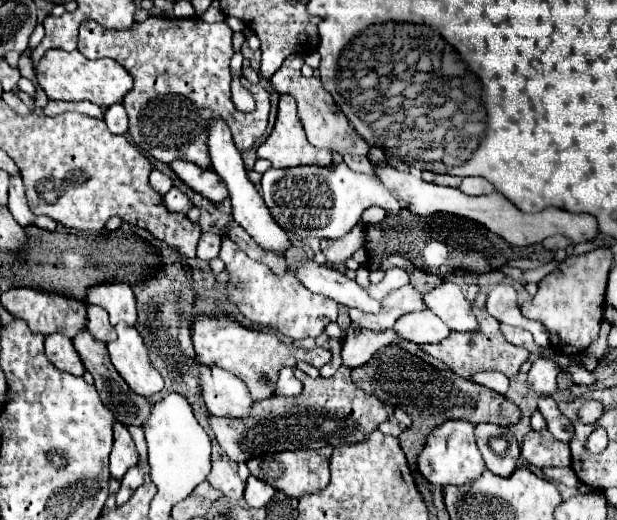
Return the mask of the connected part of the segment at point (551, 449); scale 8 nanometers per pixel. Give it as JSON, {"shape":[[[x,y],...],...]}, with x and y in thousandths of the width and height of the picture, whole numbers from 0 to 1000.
{"shape":[[[859,827],[846,850],[846,881],[872,900],[924,896],[924,862],[921,854],[898,846],[888,827],[885,831]]]}

